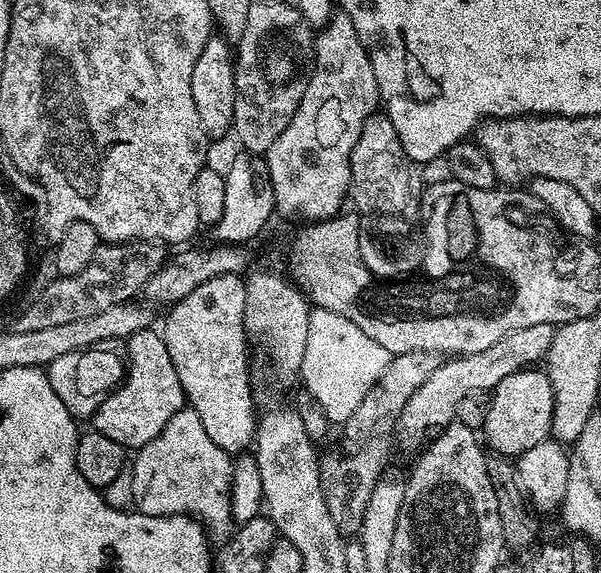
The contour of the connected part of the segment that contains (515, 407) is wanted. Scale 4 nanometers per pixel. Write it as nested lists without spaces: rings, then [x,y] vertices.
[[[528,369],[505,377],[505,381],[493,388],[489,413],[481,431],[485,436],[486,446],[494,454],[517,457],[525,453],[525,449],[533,449],[533,445],[549,438],[552,421],[553,385],[549,385],[546,370]]]

